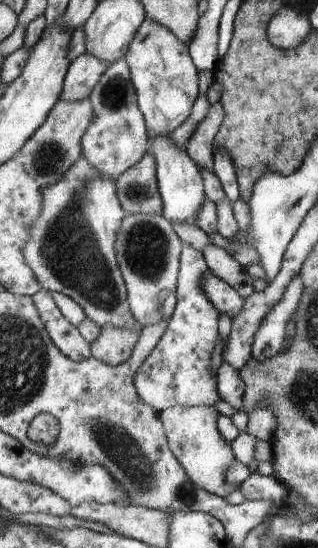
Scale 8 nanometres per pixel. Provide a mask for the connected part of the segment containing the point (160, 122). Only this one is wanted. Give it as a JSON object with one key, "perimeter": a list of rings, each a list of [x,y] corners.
{"perimeter":[[[148,17],[131,39],[124,60],[130,70],[138,108],[148,128],[148,140],[152,136],[169,137],[189,119],[200,90],[199,70],[194,66],[188,48],[189,46],[182,44],[170,30]]]}

